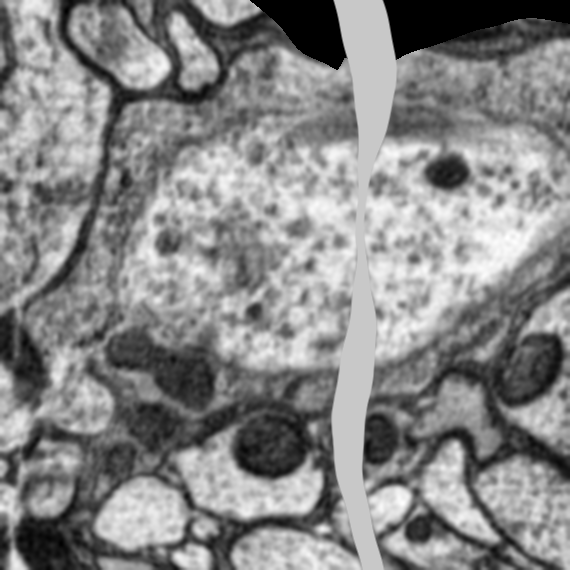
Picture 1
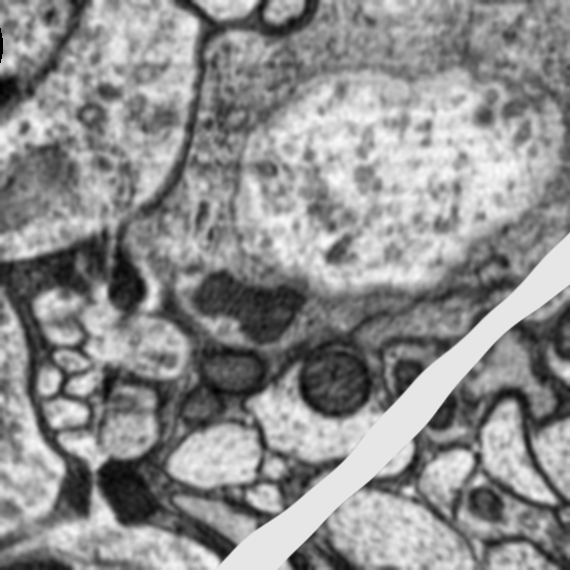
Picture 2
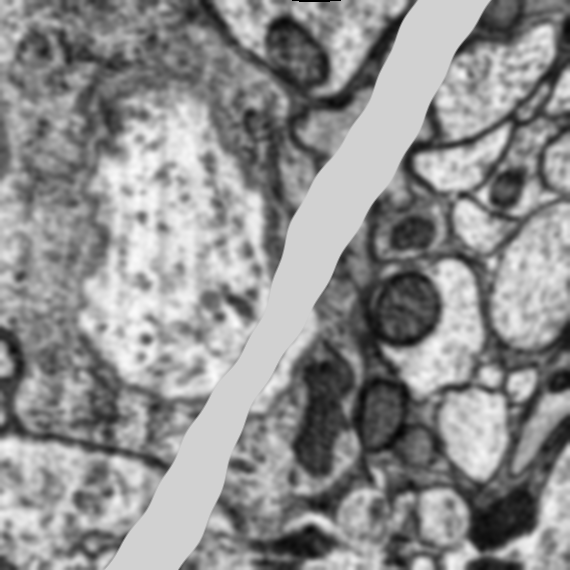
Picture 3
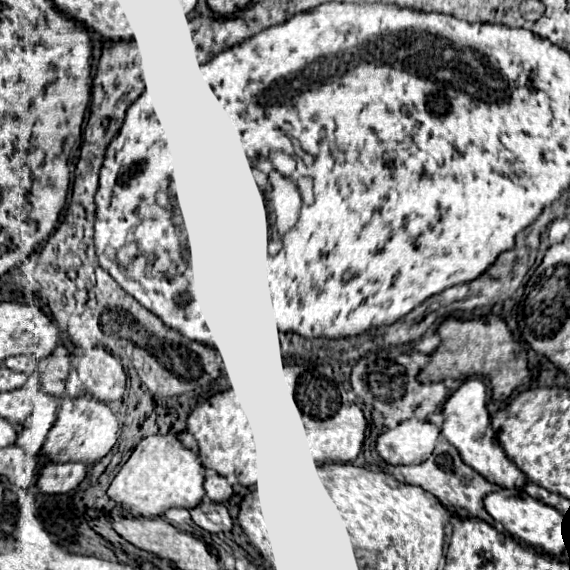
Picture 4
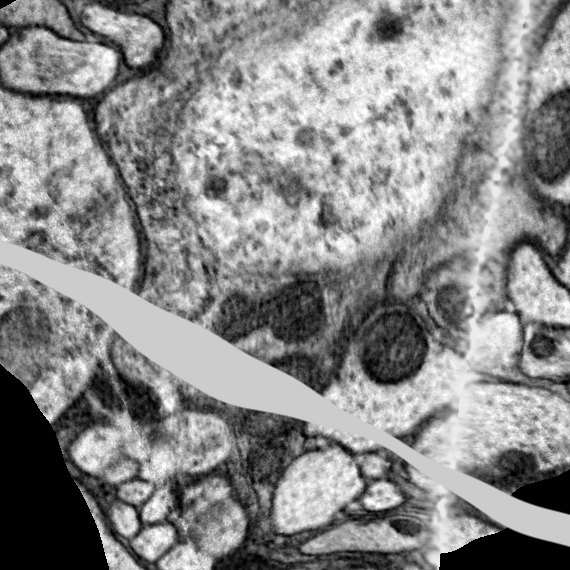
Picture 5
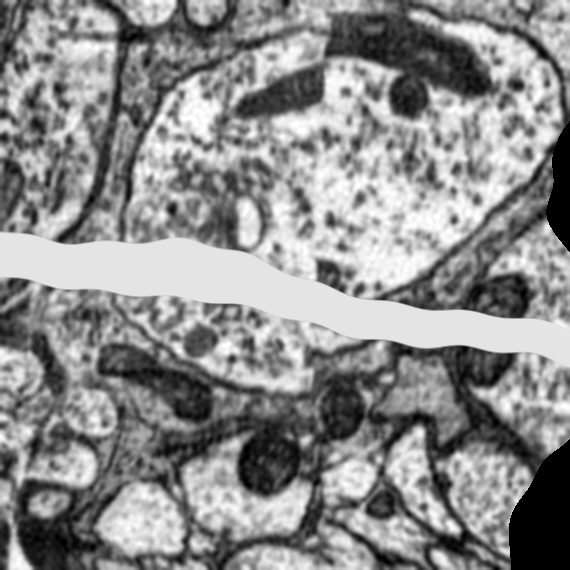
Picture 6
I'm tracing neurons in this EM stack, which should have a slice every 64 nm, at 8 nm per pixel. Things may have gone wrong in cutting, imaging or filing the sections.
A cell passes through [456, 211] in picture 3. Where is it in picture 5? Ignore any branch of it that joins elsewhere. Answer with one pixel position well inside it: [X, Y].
[495, 352]

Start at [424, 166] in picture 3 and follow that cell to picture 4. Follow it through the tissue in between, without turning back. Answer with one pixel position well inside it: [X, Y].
[468, 427]

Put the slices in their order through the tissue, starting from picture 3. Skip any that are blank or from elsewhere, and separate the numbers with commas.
3, 2, 5, 1, 6, 4

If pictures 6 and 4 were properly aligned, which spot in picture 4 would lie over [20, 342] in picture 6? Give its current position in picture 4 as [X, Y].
[23, 301]

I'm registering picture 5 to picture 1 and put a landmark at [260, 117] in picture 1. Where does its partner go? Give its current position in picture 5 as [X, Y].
[221, 42]

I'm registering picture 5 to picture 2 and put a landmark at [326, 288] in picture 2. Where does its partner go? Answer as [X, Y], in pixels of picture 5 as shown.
[338, 253]

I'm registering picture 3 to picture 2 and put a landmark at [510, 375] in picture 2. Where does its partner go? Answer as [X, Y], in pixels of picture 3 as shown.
[341, 129]

